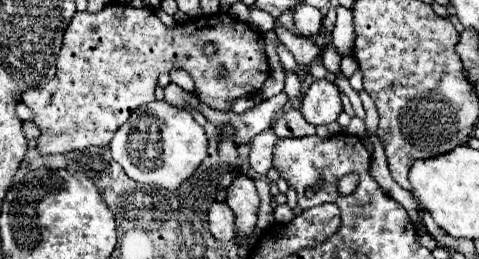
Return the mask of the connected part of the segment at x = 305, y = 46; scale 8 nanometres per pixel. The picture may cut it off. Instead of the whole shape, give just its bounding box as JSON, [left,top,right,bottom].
[276,28,320,82]

